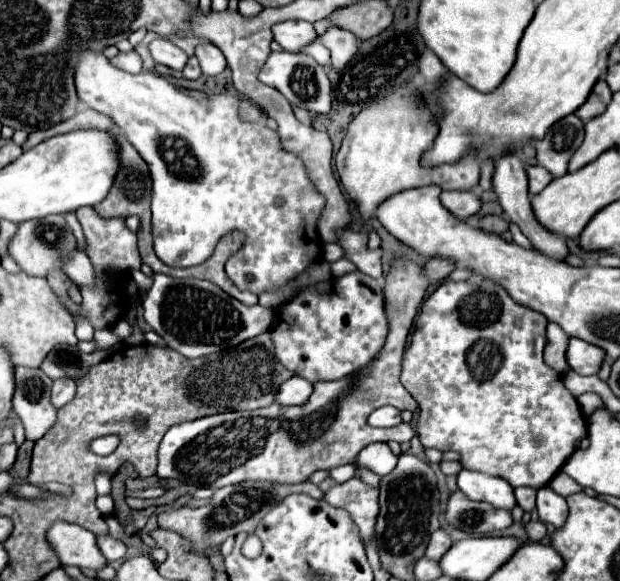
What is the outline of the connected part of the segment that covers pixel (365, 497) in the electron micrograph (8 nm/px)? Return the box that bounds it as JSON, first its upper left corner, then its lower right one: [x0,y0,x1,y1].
[323,477,379,545]

